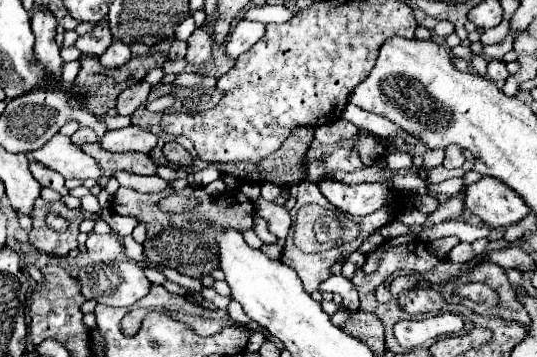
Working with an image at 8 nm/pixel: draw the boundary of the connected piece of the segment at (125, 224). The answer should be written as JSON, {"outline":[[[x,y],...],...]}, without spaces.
{"outline":[[[109,209],[102,210],[102,218],[107,224],[109,224],[114,233],[123,237],[131,235],[133,229],[138,224],[138,220],[135,217],[120,216],[116,213],[114,214],[113,211]]]}

